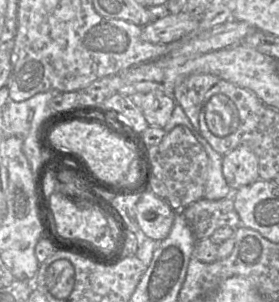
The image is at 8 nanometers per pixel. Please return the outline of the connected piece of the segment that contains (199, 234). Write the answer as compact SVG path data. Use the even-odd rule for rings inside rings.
M231 196L220 200L202 198L176 212L182 213L196 241L210 238L218 228L228 226L236 229L241 225L240 217L234 208L234 201Z

